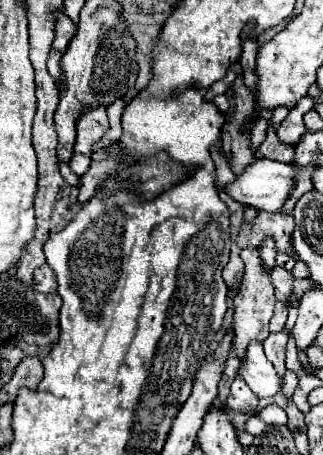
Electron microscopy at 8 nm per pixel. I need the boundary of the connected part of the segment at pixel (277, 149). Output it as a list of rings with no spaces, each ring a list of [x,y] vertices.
[[[269,128],[269,130],[267,130],[267,140],[265,140],[265,142],[261,144],[261,148],[259,148],[259,156],[289,164],[289,162],[293,160],[293,154],[295,154],[295,148],[293,148],[293,146],[287,146],[287,144],[281,144],[281,142],[277,140],[275,130]]]

